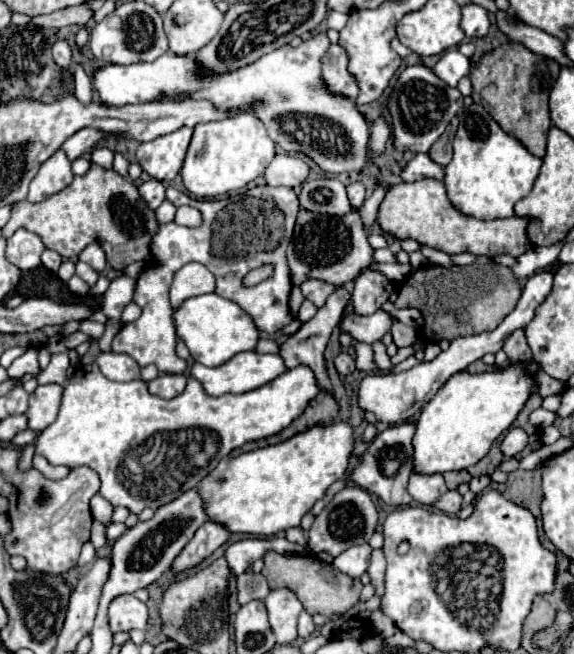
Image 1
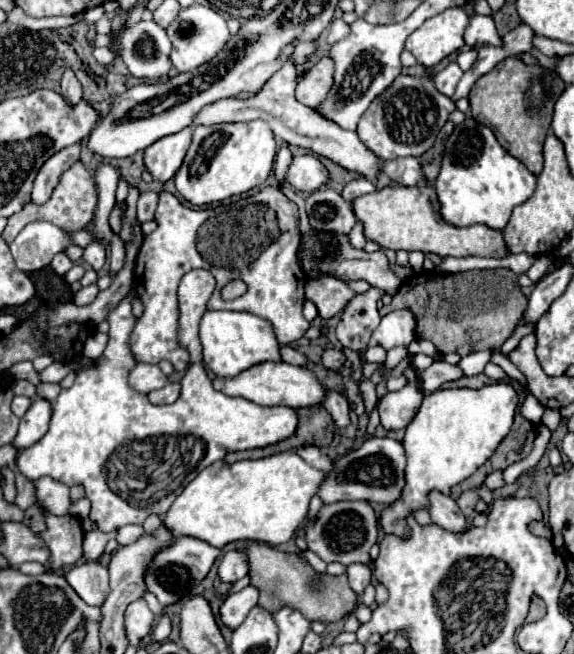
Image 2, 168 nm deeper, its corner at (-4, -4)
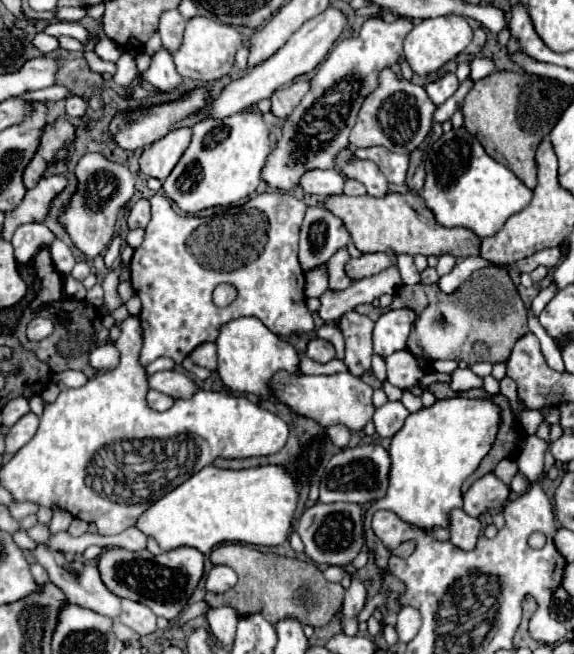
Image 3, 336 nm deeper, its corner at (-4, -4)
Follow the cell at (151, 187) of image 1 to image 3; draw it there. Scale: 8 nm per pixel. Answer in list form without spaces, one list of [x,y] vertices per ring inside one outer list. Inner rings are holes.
[[[137,200],[129,212],[129,218],[127,218],[127,226],[129,230],[135,230],[135,228],[145,228],[149,224],[149,218],[151,218],[151,206],[149,206],[149,200]]]

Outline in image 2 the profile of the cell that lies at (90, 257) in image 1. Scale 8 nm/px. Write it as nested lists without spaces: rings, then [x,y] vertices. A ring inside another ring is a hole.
[[[91,242],[85,252],[83,252],[83,260],[95,270],[99,272],[105,264],[105,258],[107,258],[107,252],[105,252],[105,246],[101,242]]]

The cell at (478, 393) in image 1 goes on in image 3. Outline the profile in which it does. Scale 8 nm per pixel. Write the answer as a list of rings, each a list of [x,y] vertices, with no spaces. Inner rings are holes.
[[[447,398],[431,408],[409,414],[405,426],[391,438],[391,474],[387,494],[375,500],[365,512],[365,546],[375,556],[375,566],[387,570],[387,550],[371,530],[371,516],[377,510],[395,512],[413,528],[431,532],[435,526],[449,526],[449,512],[463,506],[461,484],[487,456],[499,428],[499,408],[491,400]]]

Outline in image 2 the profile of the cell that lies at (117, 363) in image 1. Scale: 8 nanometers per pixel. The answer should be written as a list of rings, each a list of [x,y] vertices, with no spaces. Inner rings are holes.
[[[137,362],[133,366],[133,370],[129,372],[129,386],[137,392],[149,394],[151,390],[163,388],[167,384],[167,376],[161,374],[161,370],[153,364],[145,364],[145,362]]]

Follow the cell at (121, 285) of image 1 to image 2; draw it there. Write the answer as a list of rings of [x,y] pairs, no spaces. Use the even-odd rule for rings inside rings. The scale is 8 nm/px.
[[[191,270],[181,278],[179,284],[179,346],[189,350],[191,366],[181,380],[181,396],[173,404],[155,406],[145,394],[135,392],[127,384],[129,368],[135,366],[131,350],[127,346],[129,334],[135,326],[131,314],[131,300],[135,292],[127,294],[115,310],[111,310],[109,322],[109,342],[103,356],[91,366],[77,374],[71,388],[61,390],[59,398],[53,402],[53,418],[47,434],[33,446],[25,448],[17,456],[17,470],[29,478],[37,480],[41,476],[51,476],[67,486],[83,484],[85,494],[91,500],[91,518],[99,524],[99,530],[111,532],[125,524],[143,524],[149,514],[165,514],[171,502],[183,492],[183,488],[207,466],[223,460],[229,452],[263,448],[279,440],[289,438],[297,428],[297,412],[289,406],[259,406],[245,398],[229,398],[223,392],[213,390],[211,380],[205,374],[201,360],[201,342],[197,336],[199,320],[207,310],[207,302],[215,290],[215,278],[209,270]]]

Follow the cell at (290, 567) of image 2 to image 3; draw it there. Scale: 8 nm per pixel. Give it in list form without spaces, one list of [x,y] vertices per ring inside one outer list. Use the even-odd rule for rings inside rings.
[[[221,544],[209,556],[213,566],[229,566],[239,572],[239,582],[225,594],[205,594],[205,602],[211,608],[231,606],[239,616],[263,614],[267,622],[277,624],[283,618],[295,618],[301,624],[325,626],[341,608],[343,586],[327,582],[321,570],[307,560],[285,558],[277,554],[263,554],[241,544]]]

